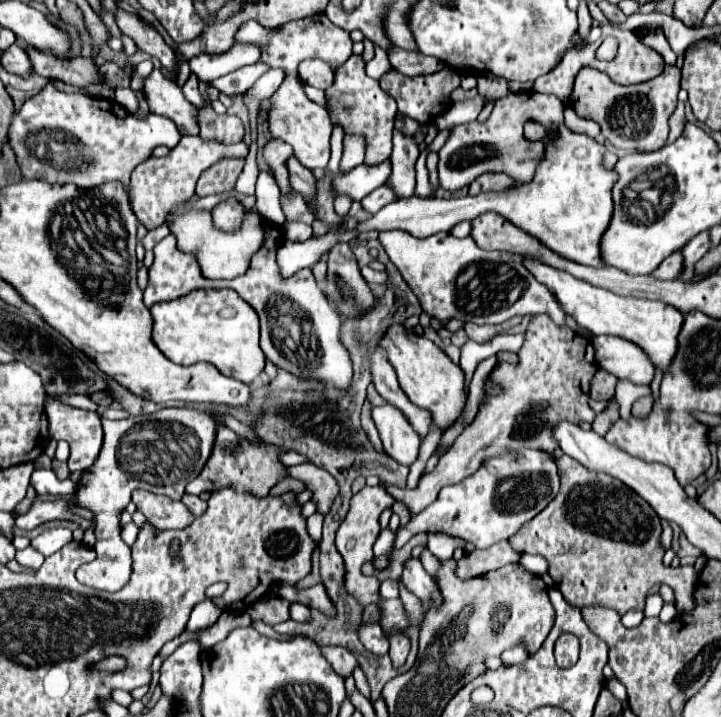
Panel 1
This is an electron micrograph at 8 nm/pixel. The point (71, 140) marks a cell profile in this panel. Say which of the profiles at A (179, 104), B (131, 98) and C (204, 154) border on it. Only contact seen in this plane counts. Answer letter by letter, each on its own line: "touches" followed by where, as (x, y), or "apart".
A: touches (168, 119)
B: touches (123, 107)
C: touches (134, 169)

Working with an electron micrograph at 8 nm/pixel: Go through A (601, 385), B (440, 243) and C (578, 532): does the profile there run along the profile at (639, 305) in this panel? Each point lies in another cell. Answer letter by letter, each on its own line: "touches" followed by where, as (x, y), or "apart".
A: apart
B: touches (544, 285)
C: apart

